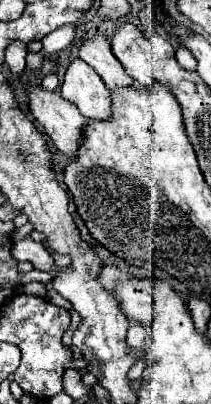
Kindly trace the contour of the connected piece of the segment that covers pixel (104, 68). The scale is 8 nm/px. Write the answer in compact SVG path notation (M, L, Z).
M95 36L83 42L79 50L79 58L87 62L101 76L109 92L115 88L127 88L135 84L135 80L125 74L123 66L117 62L117 58L111 52L111 44L103 36Z

